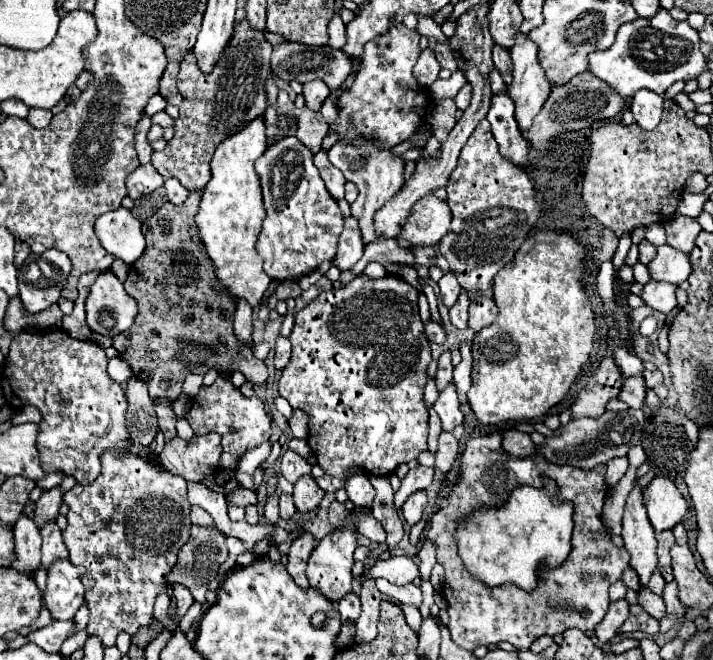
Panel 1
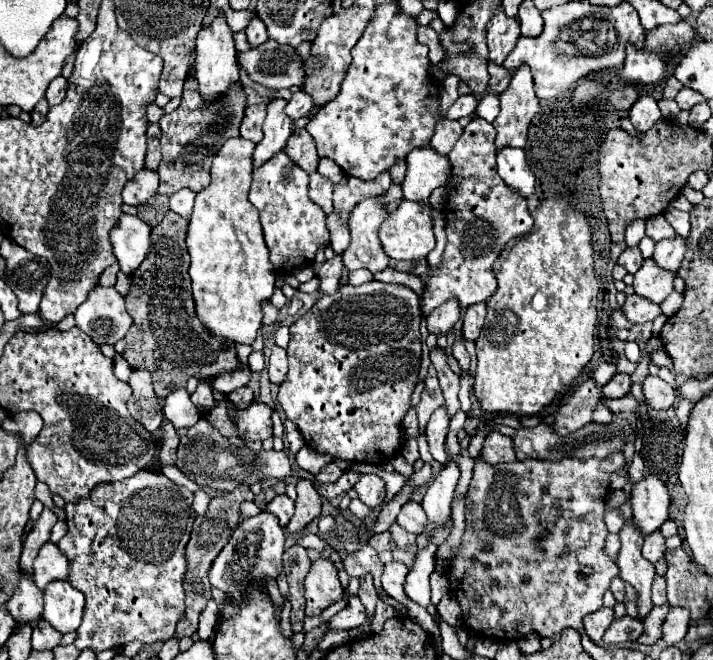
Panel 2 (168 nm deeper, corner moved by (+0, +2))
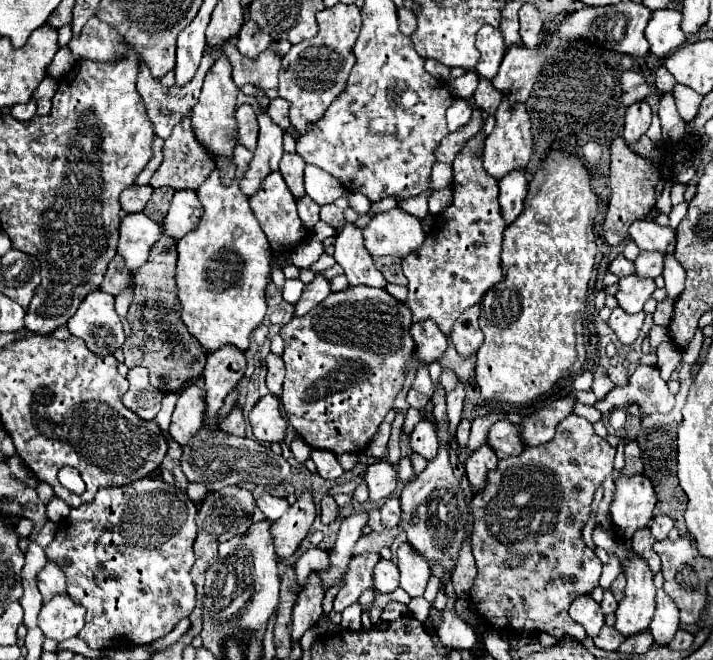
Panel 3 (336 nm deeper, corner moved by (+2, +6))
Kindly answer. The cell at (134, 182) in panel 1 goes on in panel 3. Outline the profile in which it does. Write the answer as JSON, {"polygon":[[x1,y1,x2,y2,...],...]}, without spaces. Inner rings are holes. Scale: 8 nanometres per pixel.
{"polygon":[[132,184,130,188,126,188,122,194,120,194,120,204,122,204,122,210,124,212,142,212,146,202,150,200,152,196,152,188,150,184,146,186,136,186]]}

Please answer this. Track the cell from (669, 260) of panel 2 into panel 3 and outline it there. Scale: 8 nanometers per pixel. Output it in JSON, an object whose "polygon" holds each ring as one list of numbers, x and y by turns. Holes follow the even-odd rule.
{"polygon":[[640,252,640,256,634,260,636,264,636,274,646,276,646,278,656,278,664,270,664,260,666,252]]}

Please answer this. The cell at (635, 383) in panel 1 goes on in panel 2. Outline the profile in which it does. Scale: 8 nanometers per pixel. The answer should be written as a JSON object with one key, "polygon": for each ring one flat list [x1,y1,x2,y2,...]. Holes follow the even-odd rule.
{"polygon":[[616,374,608,384,602,386,604,398,622,398,630,392,630,376,628,374]]}

